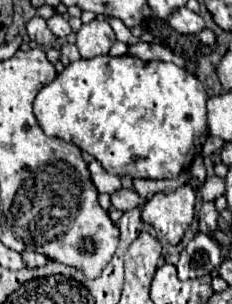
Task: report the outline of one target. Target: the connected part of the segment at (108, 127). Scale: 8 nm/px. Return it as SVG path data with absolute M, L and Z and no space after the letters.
M125 54L125 56L119 56L119 58L113 58L113 56L95 56L95 58L89 58L89 60L83 60L81 58L81 60L71 62L69 66L65 66L65 70L61 74L57 74L57 78L53 82L49 82L47 86L41 88L41 92L35 98L33 112L35 112L35 118L37 118L39 126L43 128L43 132L47 136L61 138L65 142L75 144L83 152L89 152L107 172L111 172L115 176L131 176L131 178L153 178L153 180L159 180L159 178L177 178L183 170L187 170L191 166L193 158L201 154L203 138L207 138L207 108L205 108L205 102L207 102L205 88L201 86L199 78L193 72L189 72L185 68L179 68L173 62L157 62L157 60L147 62L147 60L139 60L137 56Z

